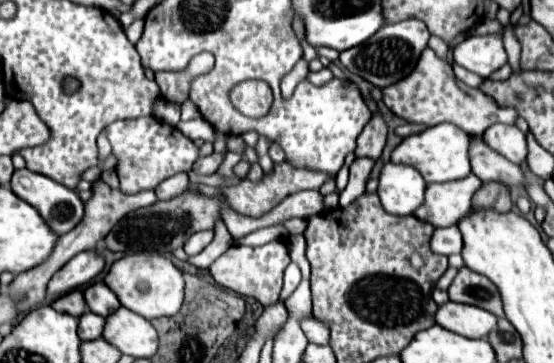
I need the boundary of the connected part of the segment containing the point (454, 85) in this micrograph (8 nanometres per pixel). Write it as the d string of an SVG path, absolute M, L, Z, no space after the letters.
M426 48L418 60L418 66L412 70L410 78L404 78L396 84L390 84L383 89L383 102L406 122L418 122L426 126L450 122L472 136L482 136L492 124L514 124L516 110L498 106L488 94L482 94L478 88L470 88L454 76L453 68L440 60L430 48Z

